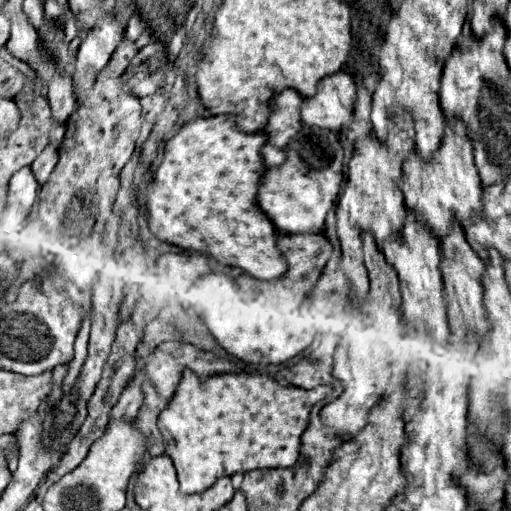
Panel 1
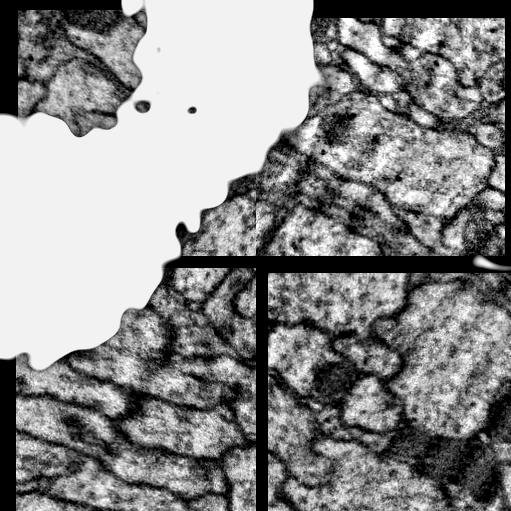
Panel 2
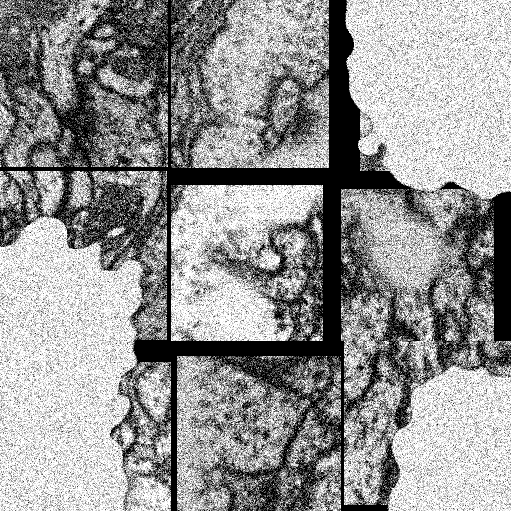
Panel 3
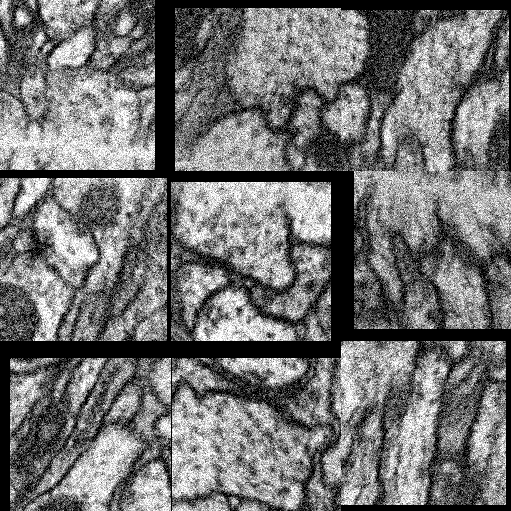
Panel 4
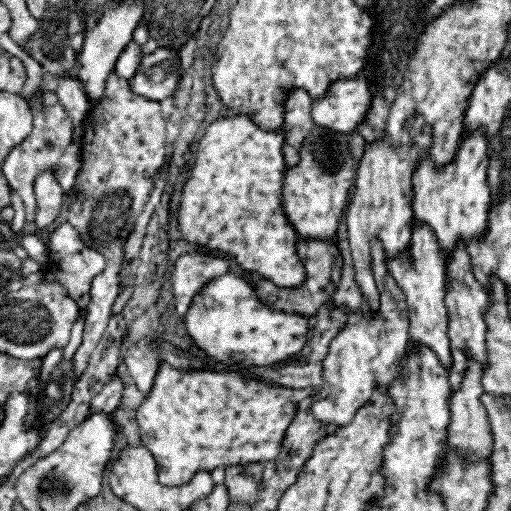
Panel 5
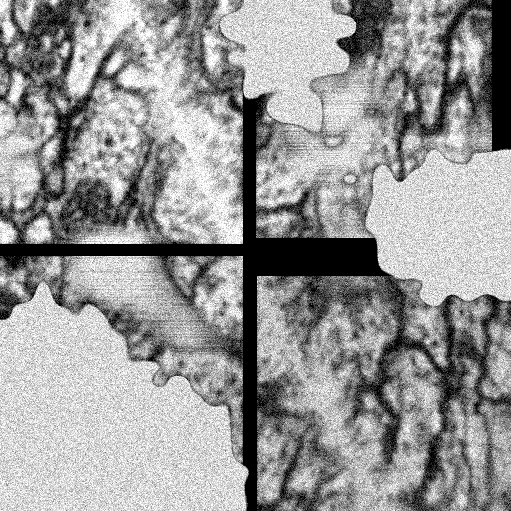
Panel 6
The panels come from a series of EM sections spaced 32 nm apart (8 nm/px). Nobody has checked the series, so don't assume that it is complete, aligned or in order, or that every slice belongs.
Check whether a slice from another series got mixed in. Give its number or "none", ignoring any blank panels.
none

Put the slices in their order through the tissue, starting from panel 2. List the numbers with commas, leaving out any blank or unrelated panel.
2, 4, 1, 5, 6, 3

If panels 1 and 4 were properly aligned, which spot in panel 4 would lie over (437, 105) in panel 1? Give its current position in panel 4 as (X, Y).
(448, 134)

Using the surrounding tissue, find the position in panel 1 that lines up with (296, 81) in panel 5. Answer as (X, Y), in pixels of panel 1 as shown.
(283, 80)

